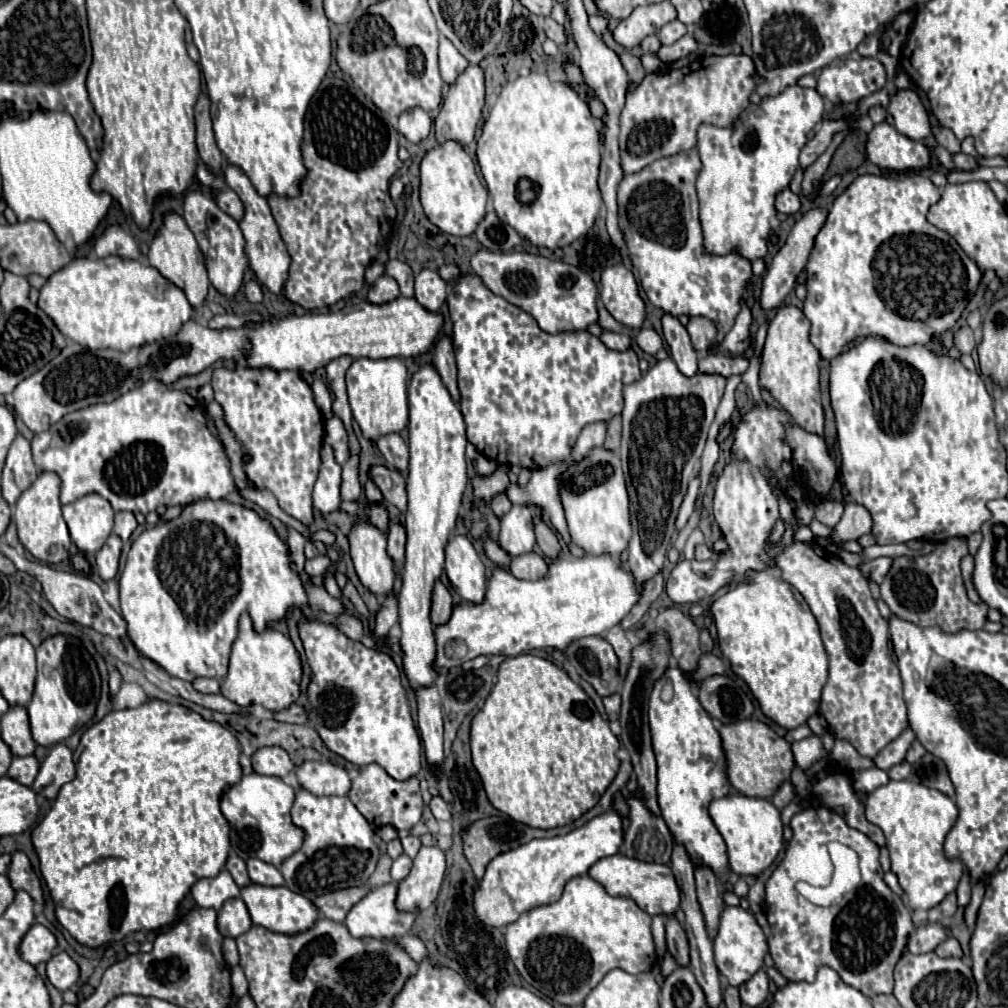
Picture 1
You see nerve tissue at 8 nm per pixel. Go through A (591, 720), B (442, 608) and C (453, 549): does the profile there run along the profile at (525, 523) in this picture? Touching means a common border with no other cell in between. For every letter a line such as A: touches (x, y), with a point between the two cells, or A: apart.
A: apart
B: apart
C: apart

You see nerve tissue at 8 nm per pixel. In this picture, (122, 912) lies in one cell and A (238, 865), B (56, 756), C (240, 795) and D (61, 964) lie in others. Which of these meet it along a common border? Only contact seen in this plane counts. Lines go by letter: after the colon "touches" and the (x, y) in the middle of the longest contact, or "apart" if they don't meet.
A: touches (227, 859)
B: touches (67, 781)
C: touches (224, 815)
D: apart

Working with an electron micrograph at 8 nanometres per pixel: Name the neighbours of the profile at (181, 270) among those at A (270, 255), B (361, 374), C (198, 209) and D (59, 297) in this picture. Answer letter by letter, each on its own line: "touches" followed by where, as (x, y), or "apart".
A: apart
B: apart
C: touches (192, 233)
D: touches (171, 282)

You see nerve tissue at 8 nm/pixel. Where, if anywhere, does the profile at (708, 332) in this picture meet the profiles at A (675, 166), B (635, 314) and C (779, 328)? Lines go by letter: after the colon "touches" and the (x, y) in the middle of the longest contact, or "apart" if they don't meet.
A: touches (714, 325)
B: apart
C: apart

